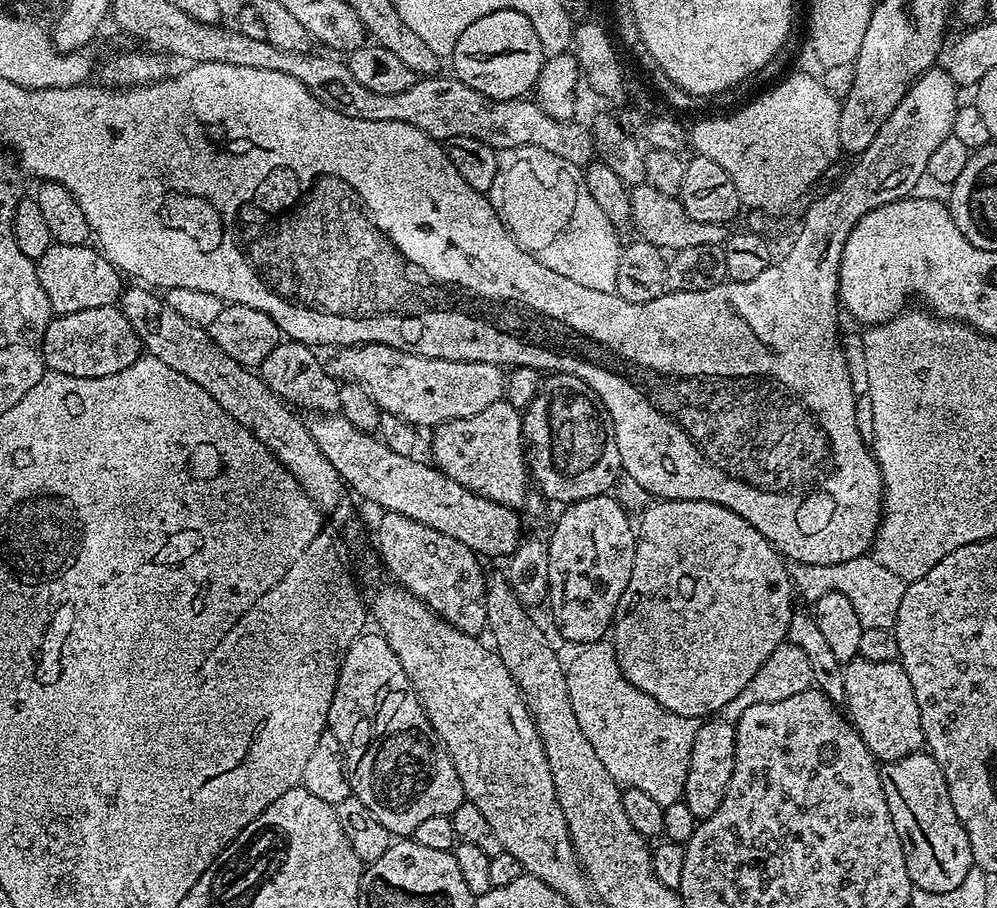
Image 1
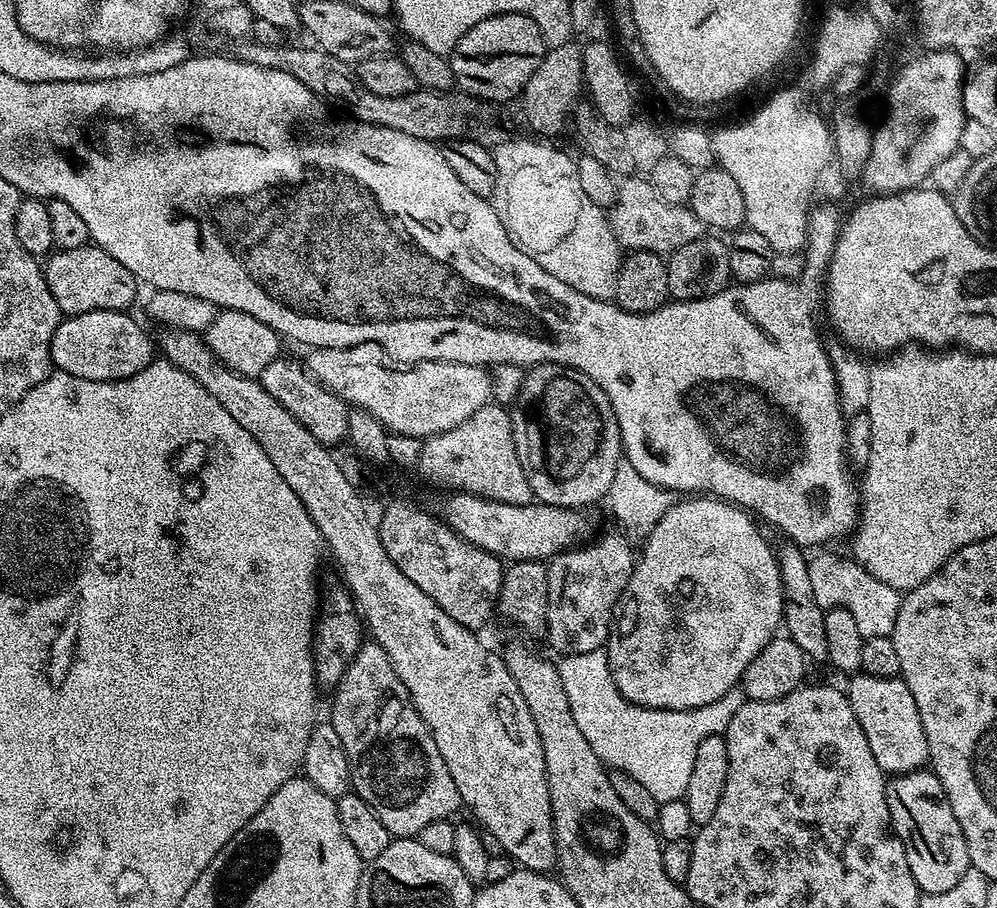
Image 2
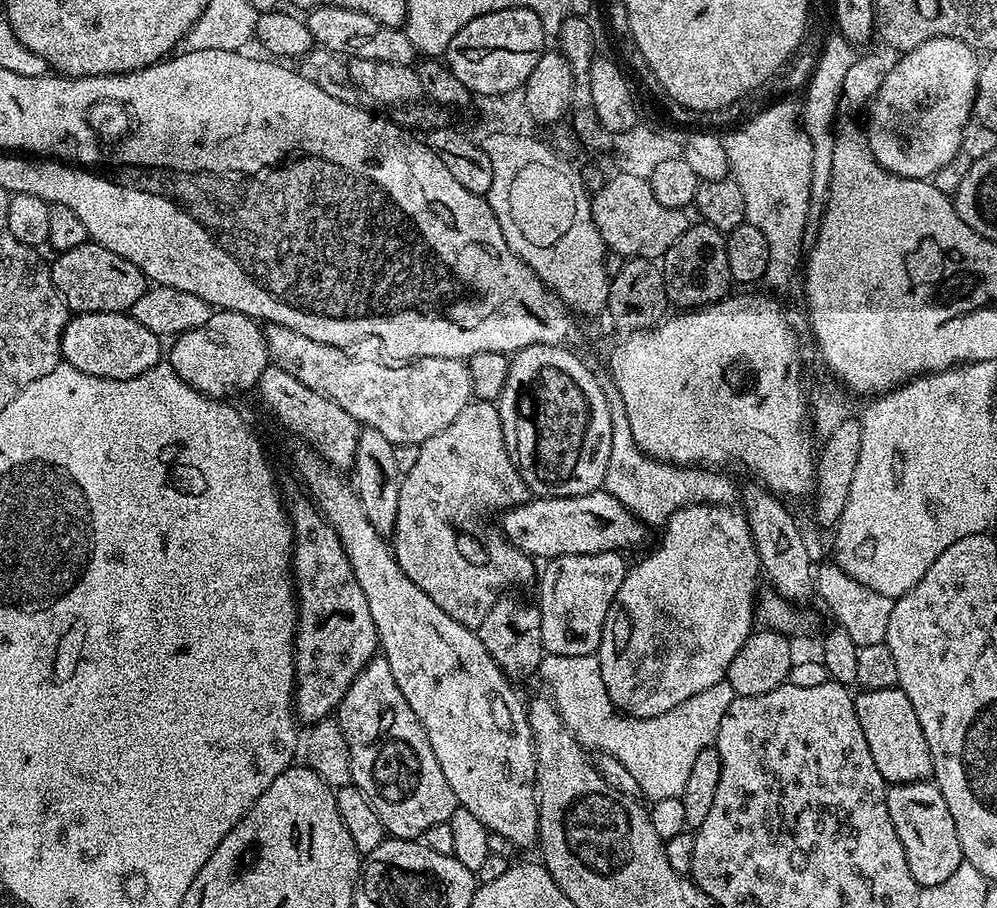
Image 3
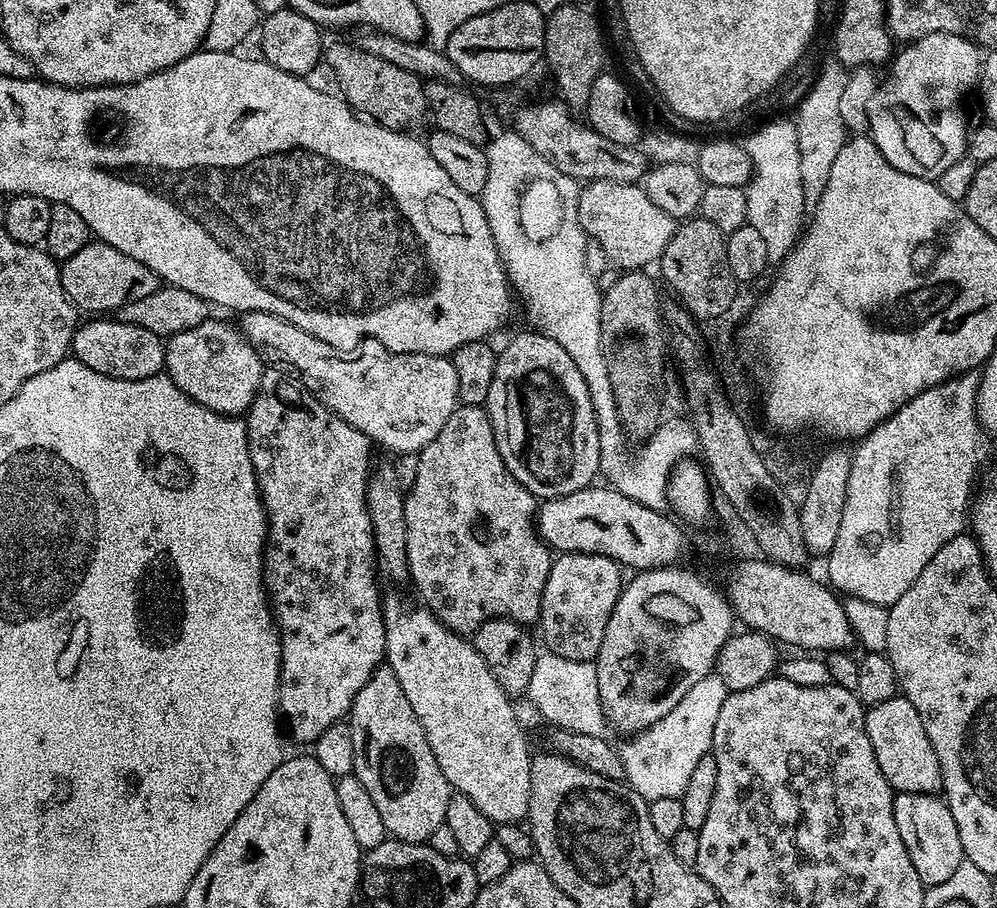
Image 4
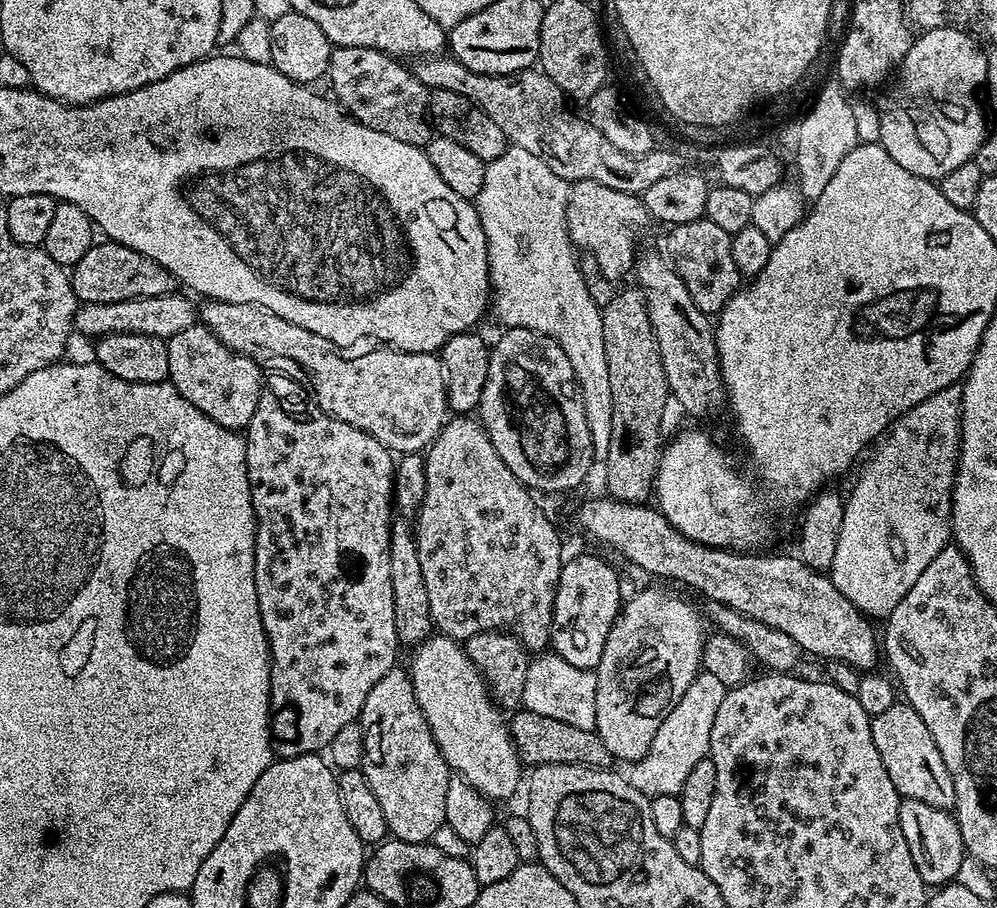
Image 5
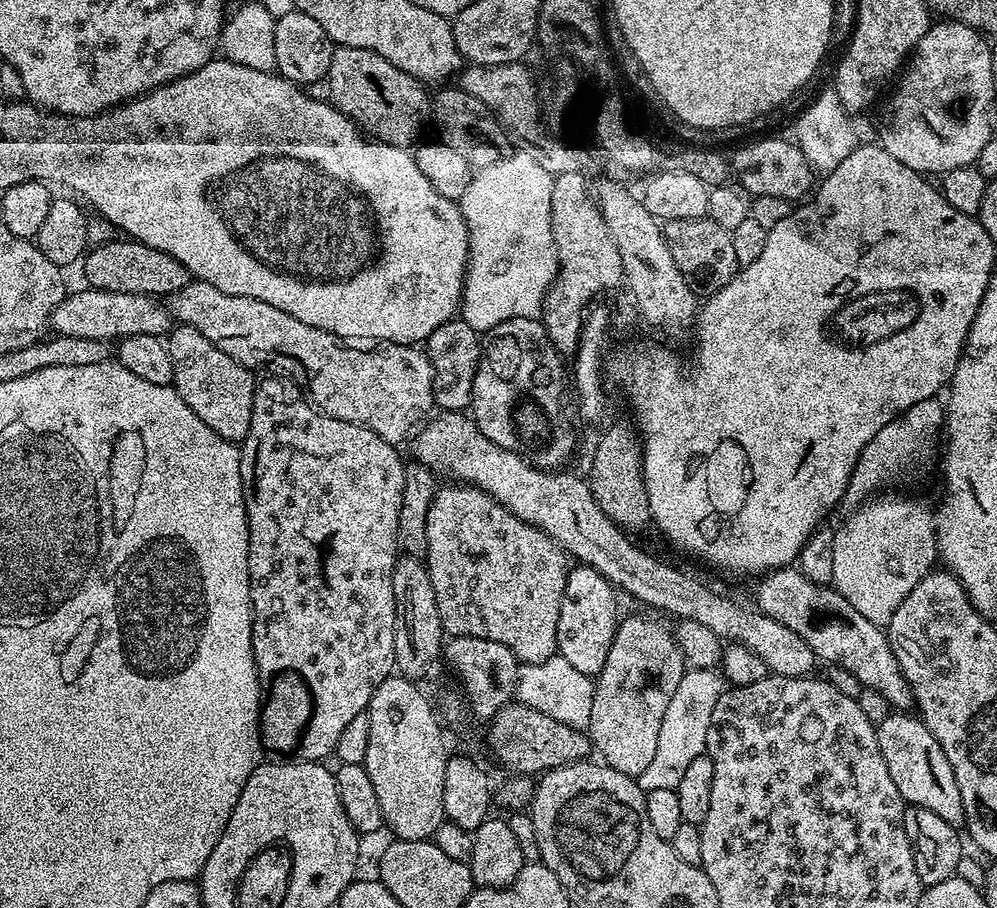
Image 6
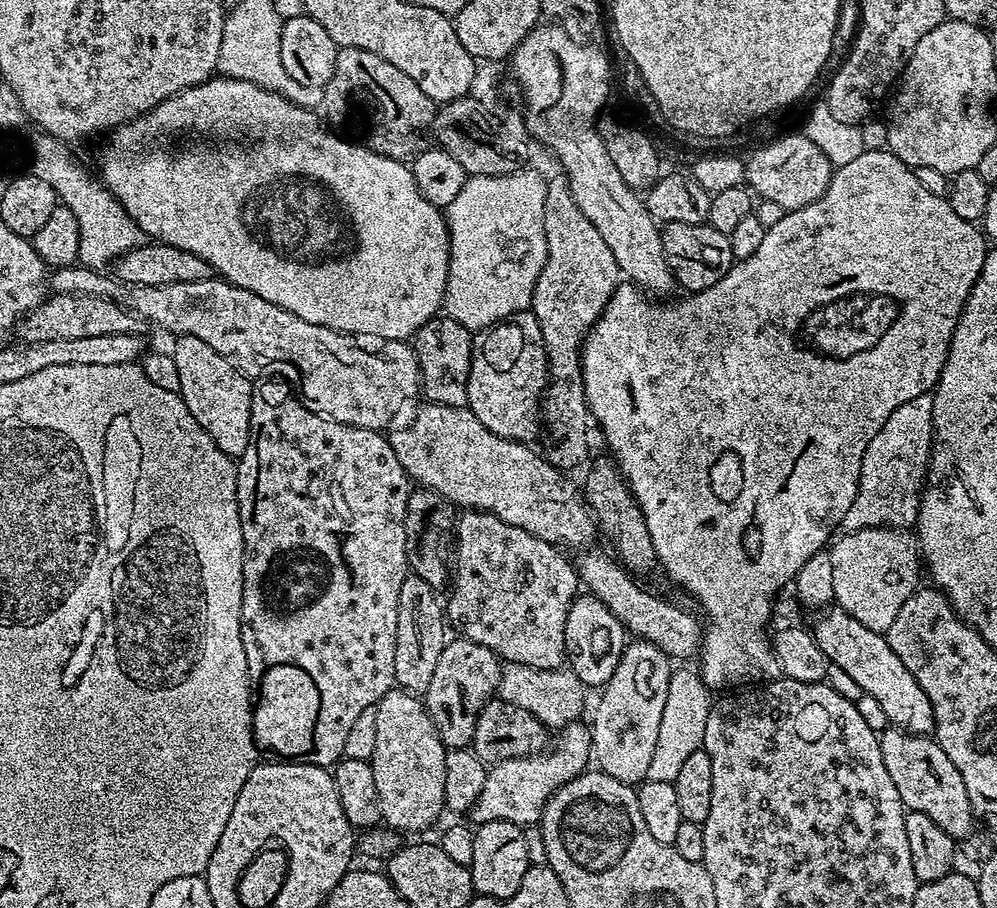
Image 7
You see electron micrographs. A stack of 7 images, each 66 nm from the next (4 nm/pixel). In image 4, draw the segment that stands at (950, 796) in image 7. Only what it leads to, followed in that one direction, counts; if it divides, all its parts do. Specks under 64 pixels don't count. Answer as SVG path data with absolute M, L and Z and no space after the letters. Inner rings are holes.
M903 694L867 709L864 721L866 734L870 734L870 746L874 746L874 758L878 758L878 770L882 770L893 790L931 796L943 793L942 766L938 766L938 754L934 754L934 746L930 746L930 738L926 738L926 726L922 726L918 710L914 710Z

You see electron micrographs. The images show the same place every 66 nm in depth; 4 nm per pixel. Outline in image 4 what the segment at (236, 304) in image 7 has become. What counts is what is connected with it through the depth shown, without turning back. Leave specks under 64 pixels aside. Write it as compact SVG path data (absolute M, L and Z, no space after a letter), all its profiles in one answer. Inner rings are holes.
M262 310L243 313L239 317L238 327L241 335L260 353L265 365L278 366L284 374L295 374L299 383L330 411L338 413L346 423L354 426L354 430L366 434L373 445L380 447L381 444L389 448L392 454L419 453L420 449L434 442L438 430L446 426L446 418L450 418L460 404L458 370L454 370L448 356L431 356L425 352L391 352L375 338L366 338L357 348L339 352L334 346L322 342L322 338L314 338L314 334L306 334L306 330L286 322L286 318Z

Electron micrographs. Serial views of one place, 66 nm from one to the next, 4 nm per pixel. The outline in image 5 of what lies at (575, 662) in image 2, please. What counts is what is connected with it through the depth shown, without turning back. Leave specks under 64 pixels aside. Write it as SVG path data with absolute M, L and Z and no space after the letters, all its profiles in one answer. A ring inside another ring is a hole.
M548 650L537 658L529 659L523 707L534 714L546 714L546 718L558 718L558 722L570 722L581 730L593 730L596 726L596 673L587 668L570 666L566 658ZM701 671L694 682L690 682L686 694L682 694L670 714L666 714L662 726L658 726L648 753L635 761L631 765L632 772L627 773L628 781L642 795L649 798L662 794L679 796L690 770L694 770L694 766L698 766L698 762L708 756L710 729L714 726L714 717L718 715L718 706L722 706L725 691L725 684L706 671Z

